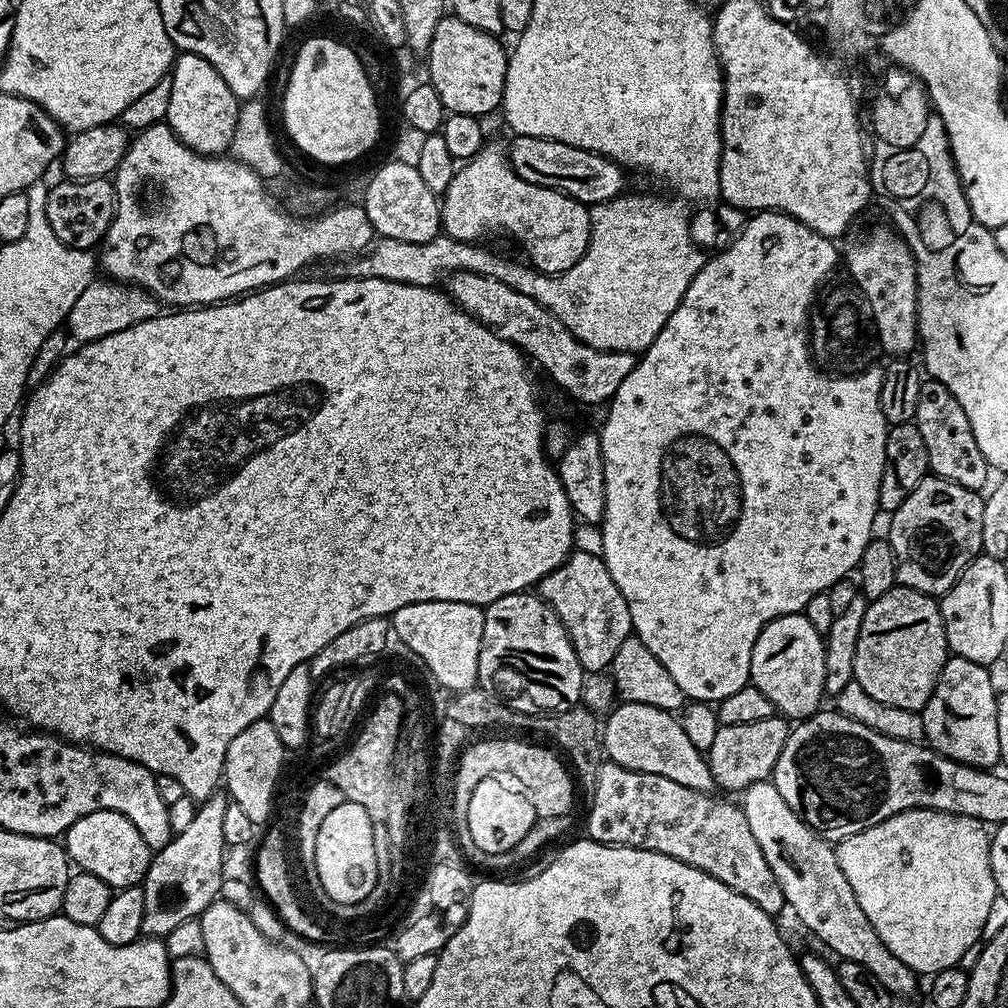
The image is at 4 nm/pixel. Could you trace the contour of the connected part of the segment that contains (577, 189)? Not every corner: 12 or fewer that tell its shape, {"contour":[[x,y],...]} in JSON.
{"contour":[[550,138],[506,148],[518,178],[589,206],[625,191],[616,161]]}

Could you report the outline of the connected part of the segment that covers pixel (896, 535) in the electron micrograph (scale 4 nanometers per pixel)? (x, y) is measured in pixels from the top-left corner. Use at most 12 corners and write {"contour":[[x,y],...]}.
{"contour":[[929,475],[890,516],[897,581],[937,598],[981,555],[984,502]]}

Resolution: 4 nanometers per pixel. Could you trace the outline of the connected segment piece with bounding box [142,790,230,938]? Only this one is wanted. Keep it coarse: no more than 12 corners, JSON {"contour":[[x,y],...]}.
{"contour":[[217,790],[144,875],[148,938],[168,938],[225,880]]}

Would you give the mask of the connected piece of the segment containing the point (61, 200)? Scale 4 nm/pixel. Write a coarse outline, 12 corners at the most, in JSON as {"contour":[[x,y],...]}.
{"contour":[[106,178],[49,187],[46,216],[64,245],[89,251],[109,230]]}

